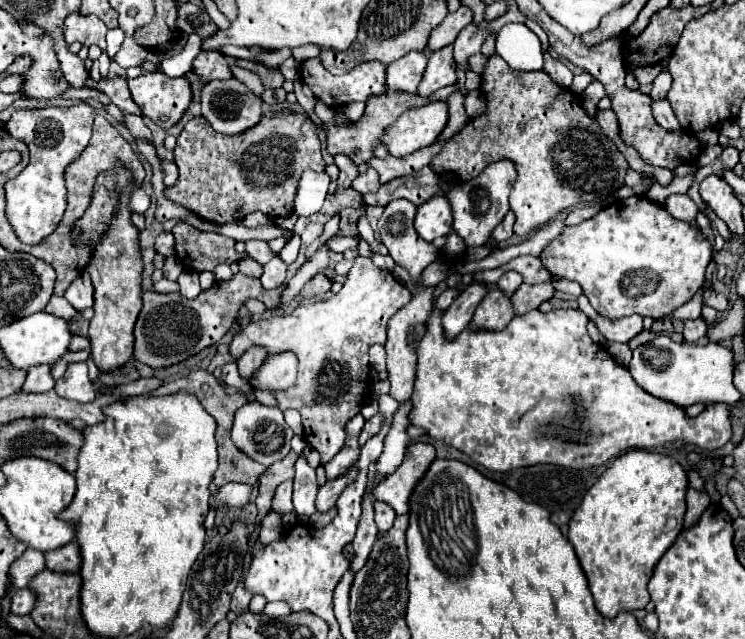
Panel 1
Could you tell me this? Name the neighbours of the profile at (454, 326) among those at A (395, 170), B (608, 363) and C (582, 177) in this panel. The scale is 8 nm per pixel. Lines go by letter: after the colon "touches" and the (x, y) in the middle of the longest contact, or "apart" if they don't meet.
A: apart
B: touches (444, 334)
C: apart

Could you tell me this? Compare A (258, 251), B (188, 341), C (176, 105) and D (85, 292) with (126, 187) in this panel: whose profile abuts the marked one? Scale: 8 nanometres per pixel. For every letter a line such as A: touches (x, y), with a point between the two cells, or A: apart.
A: apart
B: touches (135, 324)
C: apart
D: touches (93, 286)

